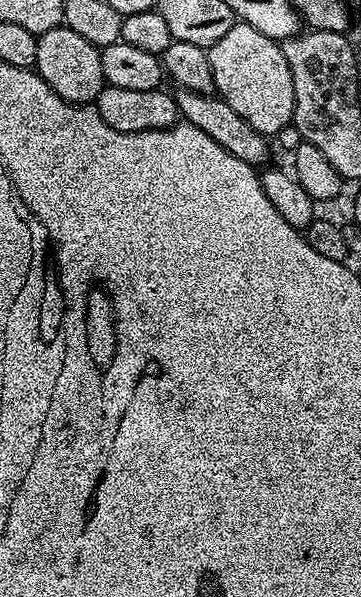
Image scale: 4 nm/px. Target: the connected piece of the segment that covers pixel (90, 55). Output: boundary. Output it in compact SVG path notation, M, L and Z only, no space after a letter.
M54 27L37 38L37 61L34 70L66 103L76 105L94 104L95 98L102 93L105 86L101 69L100 48L85 41L78 33L68 27Z

